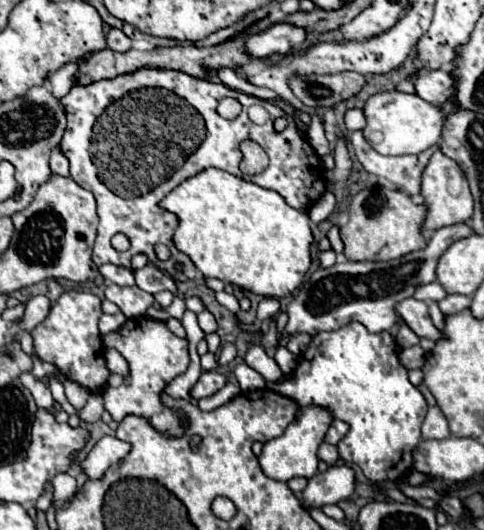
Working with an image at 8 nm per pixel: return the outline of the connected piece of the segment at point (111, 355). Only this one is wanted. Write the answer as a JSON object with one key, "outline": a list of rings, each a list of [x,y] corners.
{"outline":[[[109,348],[109,350],[105,352],[105,360],[107,360],[107,368],[109,368],[111,372],[127,374],[127,362],[125,362],[125,358],[123,358],[117,350]]]}

